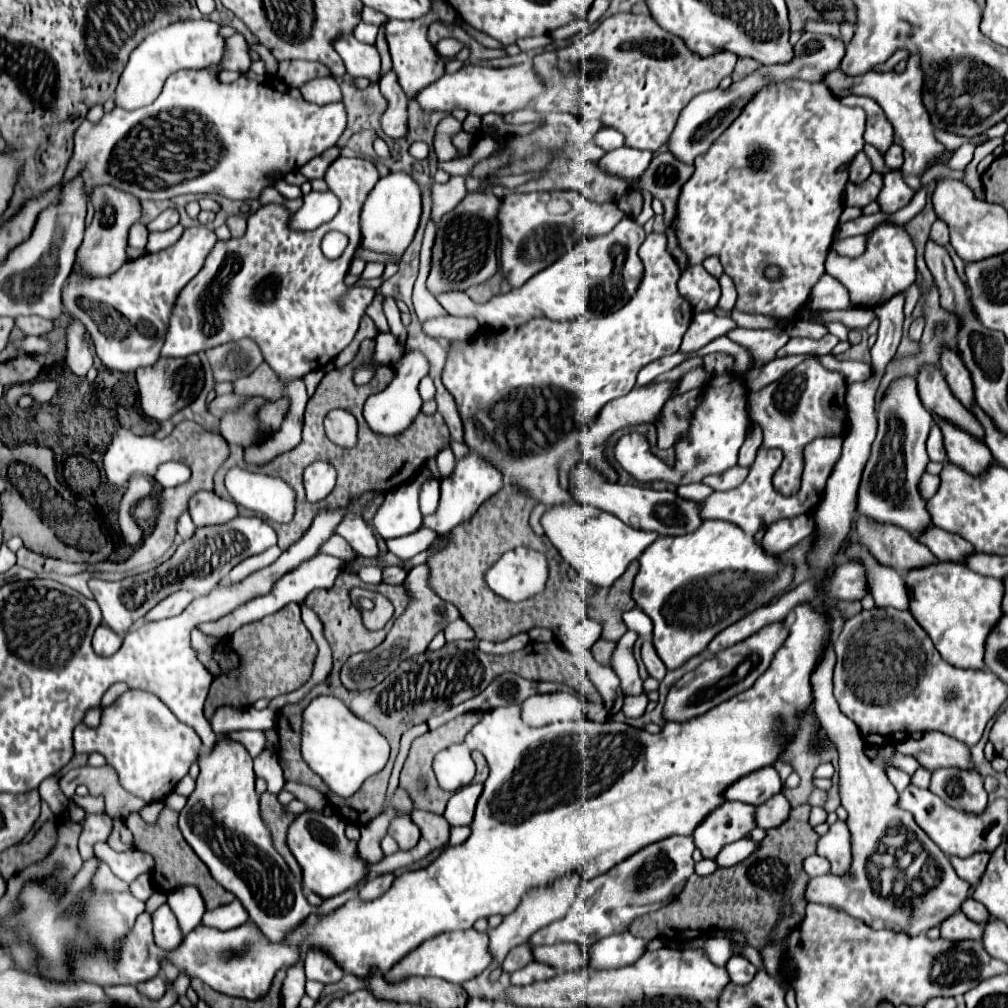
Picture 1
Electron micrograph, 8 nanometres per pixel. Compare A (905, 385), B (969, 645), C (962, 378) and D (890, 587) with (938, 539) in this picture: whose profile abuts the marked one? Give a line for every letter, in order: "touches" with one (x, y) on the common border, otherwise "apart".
A: touches (925, 533)
B: touches (953, 562)
C: apart
D: apart

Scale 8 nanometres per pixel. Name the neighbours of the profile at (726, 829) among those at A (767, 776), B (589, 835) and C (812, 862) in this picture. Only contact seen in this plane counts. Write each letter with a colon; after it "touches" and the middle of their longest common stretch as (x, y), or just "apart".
A: touches (742, 802)
B: touches (707, 816)
C: apart

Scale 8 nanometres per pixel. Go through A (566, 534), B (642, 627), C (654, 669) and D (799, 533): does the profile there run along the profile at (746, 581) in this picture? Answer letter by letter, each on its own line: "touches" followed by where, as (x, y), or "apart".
A: touches (648, 546)
B: touches (649, 618)
C: touches (658, 654)
D: touches (770, 552)

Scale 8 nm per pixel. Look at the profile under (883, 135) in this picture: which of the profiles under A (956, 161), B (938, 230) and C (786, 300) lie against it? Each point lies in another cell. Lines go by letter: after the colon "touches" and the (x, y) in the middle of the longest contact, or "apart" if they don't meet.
A: apart
B: apart
C: touches (864, 113)

